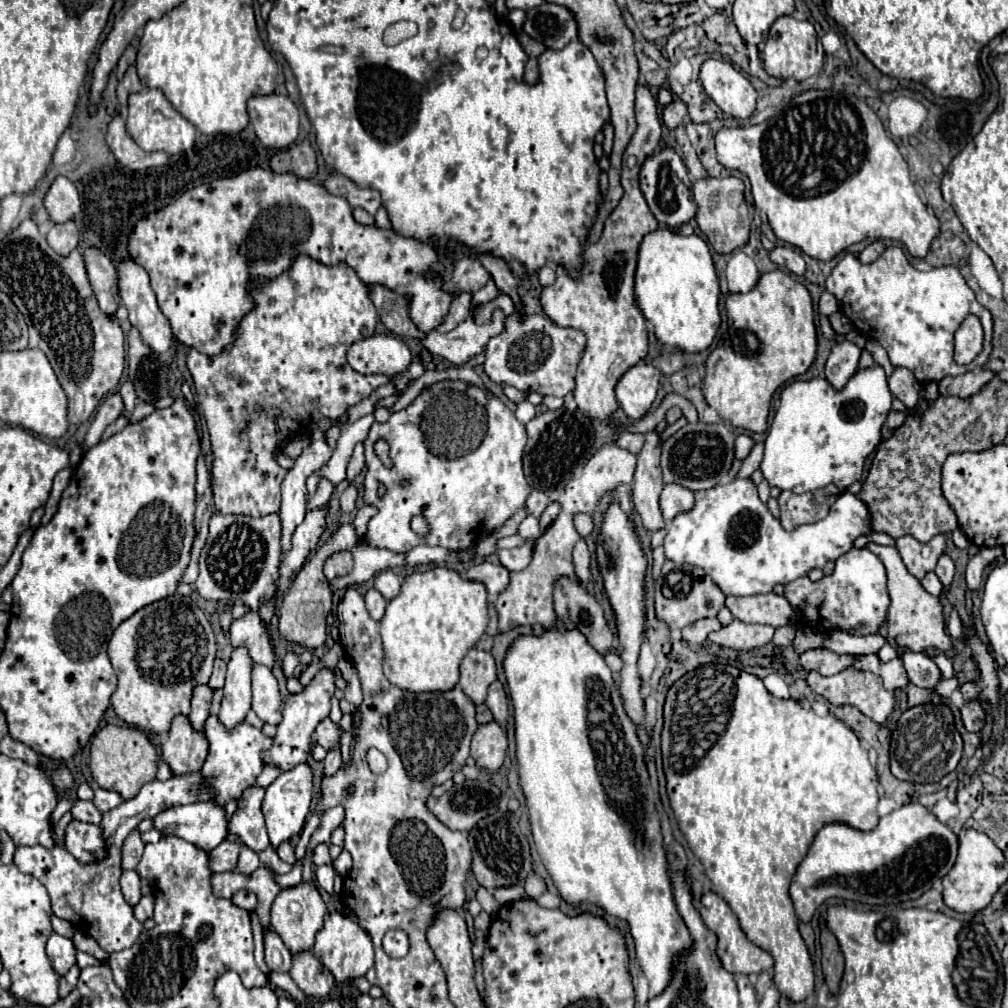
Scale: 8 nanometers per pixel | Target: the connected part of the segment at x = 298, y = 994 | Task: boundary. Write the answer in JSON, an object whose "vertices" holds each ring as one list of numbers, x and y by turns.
{"vertices":[[270,972,270,984,276,988,282,988,284,992,290,994,290,998,294,998,298,1002,302,1002,306,998,304,992,294,984,294,980,286,972]]}

